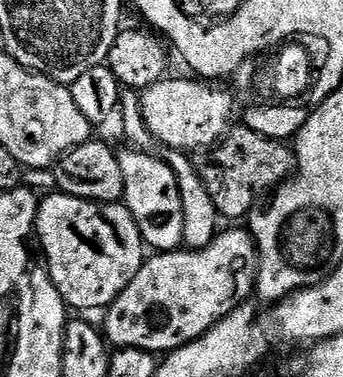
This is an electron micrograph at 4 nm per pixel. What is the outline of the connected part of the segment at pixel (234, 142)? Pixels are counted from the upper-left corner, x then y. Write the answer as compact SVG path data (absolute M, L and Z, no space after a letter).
M236 125L203 155L204 163L200 162L198 166L202 184L206 186L219 217L224 220L247 219L252 207L269 192L275 191L294 170L293 151L289 147L287 150L283 141L264 138L246 125Z

